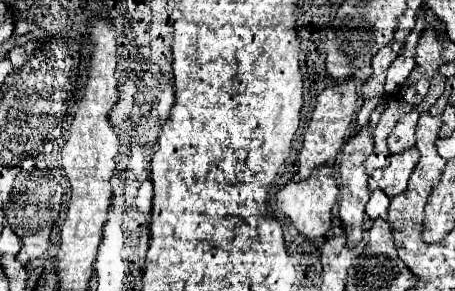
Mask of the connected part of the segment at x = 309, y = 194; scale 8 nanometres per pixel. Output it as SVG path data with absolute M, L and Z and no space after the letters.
M330 165L316 167L308 179L302 181L288 181L278 193L276 193L276 205L278 209L294 223L294 227L306 235L306 237L320 237L324 235L332 225L332 207L337 203L339 189L336 173Z

